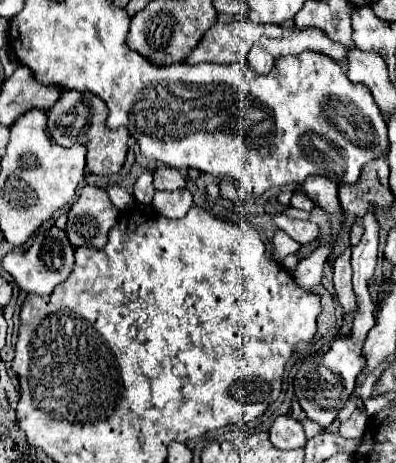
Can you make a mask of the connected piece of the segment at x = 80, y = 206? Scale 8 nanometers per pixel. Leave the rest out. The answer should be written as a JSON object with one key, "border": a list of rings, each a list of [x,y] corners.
{"border":[[[85,185],[79,199],[69,209],[67,237],[71,245],[101,249],[107,241],[107,233],[117,225],[119,209],[109,201],[105,189]]]}

